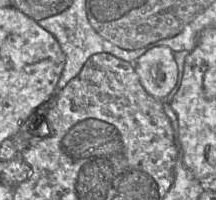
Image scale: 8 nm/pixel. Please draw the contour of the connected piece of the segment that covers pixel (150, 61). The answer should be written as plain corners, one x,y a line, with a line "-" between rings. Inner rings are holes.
167,46
147,50
132,64
144,90
158,100
163,100
177,82
174,52

